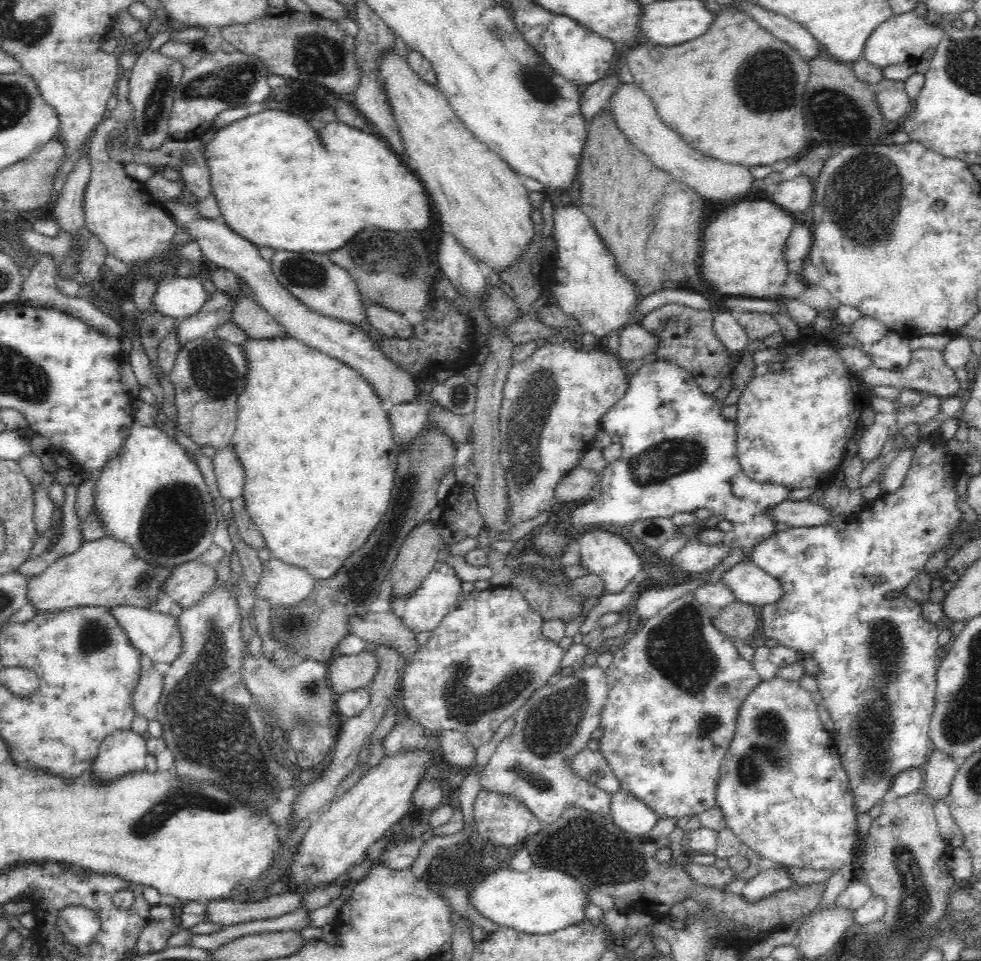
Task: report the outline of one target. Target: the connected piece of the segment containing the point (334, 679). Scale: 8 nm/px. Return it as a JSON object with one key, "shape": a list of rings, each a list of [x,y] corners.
{"shape":[[[370,651],[358,654],[336,654],[328,662],[328,678],[336,698],[344,693],[370,686],[378,670],[376,657]]]}

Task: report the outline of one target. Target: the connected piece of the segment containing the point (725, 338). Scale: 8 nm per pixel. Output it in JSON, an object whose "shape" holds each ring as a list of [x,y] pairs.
{"shape":[[[717,310],[712,316],[712,326],[717,340],[730,352],[736,353],[751,346],[743,326],[728,310]]]}

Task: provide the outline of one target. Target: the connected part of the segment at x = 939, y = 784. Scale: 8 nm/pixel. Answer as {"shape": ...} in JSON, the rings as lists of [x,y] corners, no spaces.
{"shape":[[[931,748],[923,773],[923,792],[933,801],[944,798],[949,793],[950,785],[960,762],[950,759],[944,752]]]}

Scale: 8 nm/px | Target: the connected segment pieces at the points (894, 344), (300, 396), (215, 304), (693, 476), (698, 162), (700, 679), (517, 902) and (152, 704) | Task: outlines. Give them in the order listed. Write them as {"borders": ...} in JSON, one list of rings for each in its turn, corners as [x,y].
{"borders":[[[[889,331],[881,340],[866,348],[871,364],[892,372],[904,370],[910,362],[913,350],[909,339],[895,331]]],[[[291,335],[272,339],[250,339],[241,346],[246,356],[246,384],[242,394],[237,398],[237,419],[235,431],[229,444],[243,467],[245,483],[242,498],[246,511],[259,528],[267,548],[274,557],[286,564],[304,569],[316,579],[332,578],[340,570],[343,562],[356,552],[382,520],[388,508],[390,494],[395,478],[396,448],[393,439],[389,411],[382,408],[382,400],[373,386],[350,365],[324,354],[296,339]]],[[[216,291],[202,305],[198,312],[178,319],[175,336],[180,346],[204,339],[212,335],[220,325],[230,321],[232,295],[226,291]]],[[[664,359],[652,361],[650,363],[643,363],[642,367],[638,372],[632,376],[629,381],[628,388],[624,393],[624,396],[602,416],[600,420],[600,426],[608,434],[617,434],[620,437],[621,455],[611,463],[608,463],[605,469],[601,472],[601,492],[597,498],[591,499],[583,505],[578,506],[572,510],[569,514],[569,520],[572,527],[576,530],[589,531],[595,528],[606,528],[606,526],[617,526],[617,527],[629,527],[633,522],[639,520],[646,520],[651,518],[671,518],[674,514],[679,512],[690,512],[696,510],[696,508],[705,508],[710,511],[713,519],[725,518],[733,524],[733,529],[729,535],[729,542],[733,544],[733,548],[742,548],[742,550],[748,555],[752,552],[752,548],[756,544],[760,544],[762,540],[770,538],[774,534],[774,528],[776,528],[776,521],[766,513],[766,510],[770,506],[776,506],[783,500],[786,500],[789,488],[786,488],[778,484],[768,484],[764,482],[755,482],[752,478],[749,478],[741,464],[736,458],[736,423],[729,422],[722,419],[720,416],[720,405],[716,402],[716,398],[708,397],[702,393],[702,389],[694,383],[694,379],[690,377],[688,371],[678,367],[678,365],[668,362]]],[[[634,82],[621,83],[616,92],[608,98],[608,109],[616,121],[616,127],[636,145],[646,158],[650,159],[656,167],[665,170],[681,183],[687,184],[696,194],[702,198],[708,198],[712,202],[734,202],[744,198],[750,188],[754,188],[756,180],[750,176],[747,166],[722,162],[714,157],[702,155],[686,141],[682,140],[678,133],[660,120],[652,99]]],[[[687,592],[684,596],[680,596],[663,608],[653,616],[646,619],[641,624],[641,629],[634,635],[632,639],[628,639],[624,645],[614,648],[613,660],[605,670],[607,686],[609,687],[604,707],[601,711],[599,729],[602,729],[602,737],[598,739],[599,749],[608,768],[612,769],[614,777],[618,779],[621,789],[632,793],[636,799],[646,803],[646,805],[656,814],[658,819],[680,817],[693,817],[710,808],[715,808],[716,804],[716,786],[718,783],[718,772],[720,772],[720,762],[726,755],[728,746],[736,732],[737,715],[752,690],[761,682],[761,677],[755,668],[750,665],[750,661],[746,661],[738,655],[732,639],[726,637],[722,631],[718,631],[712,625],[710,614],[707,608],[698,603],[692,592]]],[[[501,866],[483,876],[468,891],[467,898],[483,917],[520,933],[550,934],[585,920],[584,904],[587,888],[578,879],[554,868],[533,866],[528,872],[516,872]]],[[[154,665],[139,679],[134,690],[132,708],[136,717],[144,717],[147,721],[157,718],[157,705],[161,698],[163,675]]]]}

